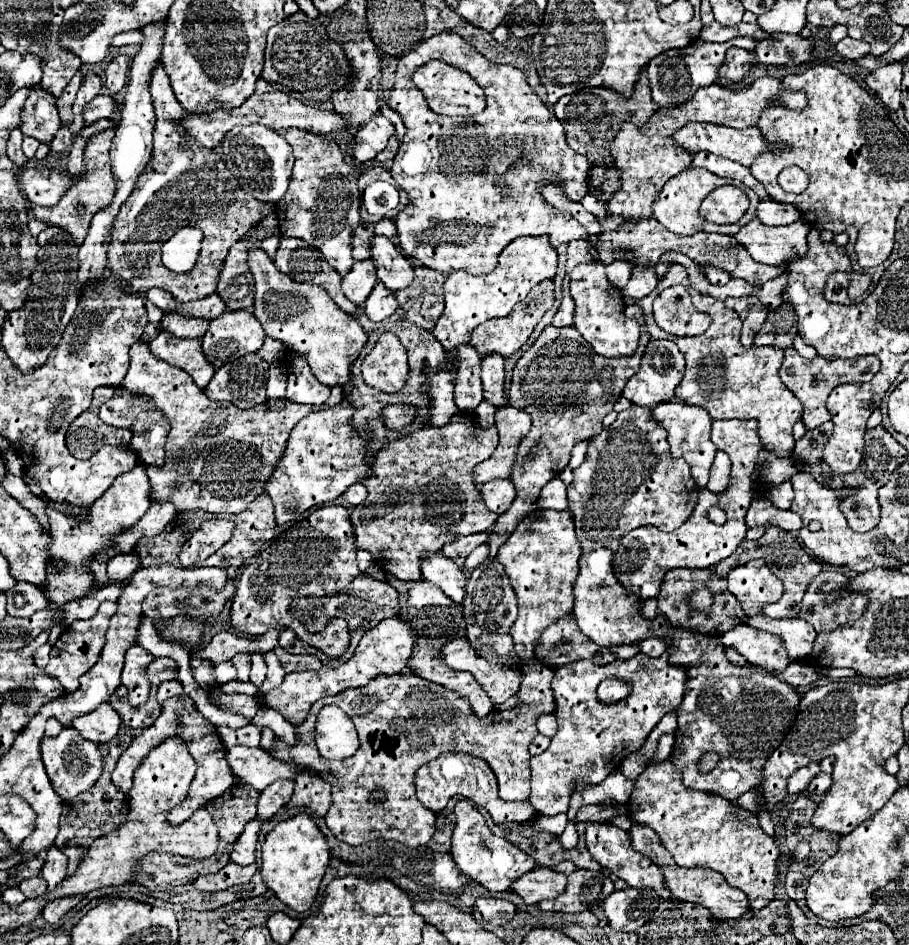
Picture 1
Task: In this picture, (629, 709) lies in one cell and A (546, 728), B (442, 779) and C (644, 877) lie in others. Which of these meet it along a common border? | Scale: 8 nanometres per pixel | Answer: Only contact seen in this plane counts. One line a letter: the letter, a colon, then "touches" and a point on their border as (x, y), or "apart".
A: touches (556, 723)
B: touches (532, 806)
C: apart

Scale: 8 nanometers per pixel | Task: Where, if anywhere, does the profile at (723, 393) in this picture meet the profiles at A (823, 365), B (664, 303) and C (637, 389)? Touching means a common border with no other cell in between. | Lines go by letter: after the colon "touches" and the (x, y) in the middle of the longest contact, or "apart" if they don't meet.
A: touches (789, 388)
B: touches (678, 334)
C: touches (684, 364)

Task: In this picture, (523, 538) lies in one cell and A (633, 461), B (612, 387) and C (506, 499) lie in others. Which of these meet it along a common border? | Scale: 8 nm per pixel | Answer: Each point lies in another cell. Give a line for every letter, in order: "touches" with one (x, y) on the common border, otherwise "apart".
A: touches (579, 557)
B: touches (513, 531)
C: apart

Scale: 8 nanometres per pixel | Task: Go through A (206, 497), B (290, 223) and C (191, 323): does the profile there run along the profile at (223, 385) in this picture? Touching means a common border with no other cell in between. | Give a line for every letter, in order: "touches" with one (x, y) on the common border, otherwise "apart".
A: touches (232, 402)
B: apart
C: apart

